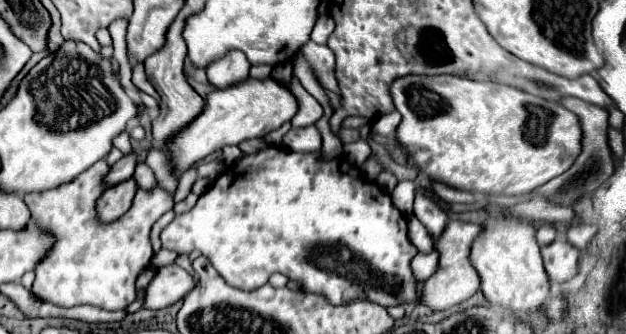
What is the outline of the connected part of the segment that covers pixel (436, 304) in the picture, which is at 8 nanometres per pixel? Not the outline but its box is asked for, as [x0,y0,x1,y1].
[420,221,480,311]

